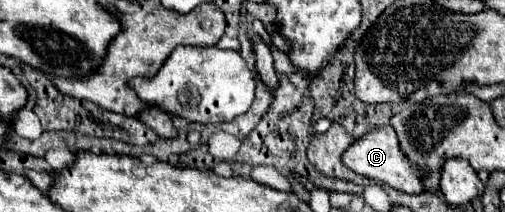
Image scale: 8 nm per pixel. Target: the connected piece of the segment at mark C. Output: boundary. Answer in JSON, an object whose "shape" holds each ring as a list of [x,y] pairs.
{"shape":[[[391,126],[387,128],[375,128],[375,132],[367,132],[367,136],[357,138],[341,156],[343,166],[347,166],[349,170],[371,178],[375,182],[381,184],[389,184],[395,190],[407,192],[407,194],[419,194],[423,192],[423,186],[419,182],[419,172],[415,168],[411,168],[411,164],[407,162],[407,158],[401,154],[399,150],[399,142],[395,136],[395,130]]]}

